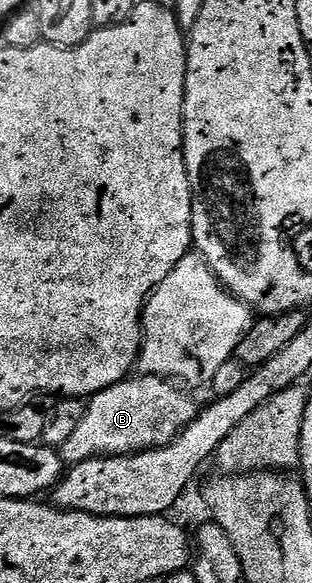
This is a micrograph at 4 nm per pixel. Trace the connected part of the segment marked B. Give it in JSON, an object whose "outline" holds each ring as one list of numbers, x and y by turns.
{"outline":[[136,376,88,397,75,431,59,449,66,465,90,460,92,456,131,456,135,452,162,448,196,418,199,404,181,389,184,387,164,376]]}

